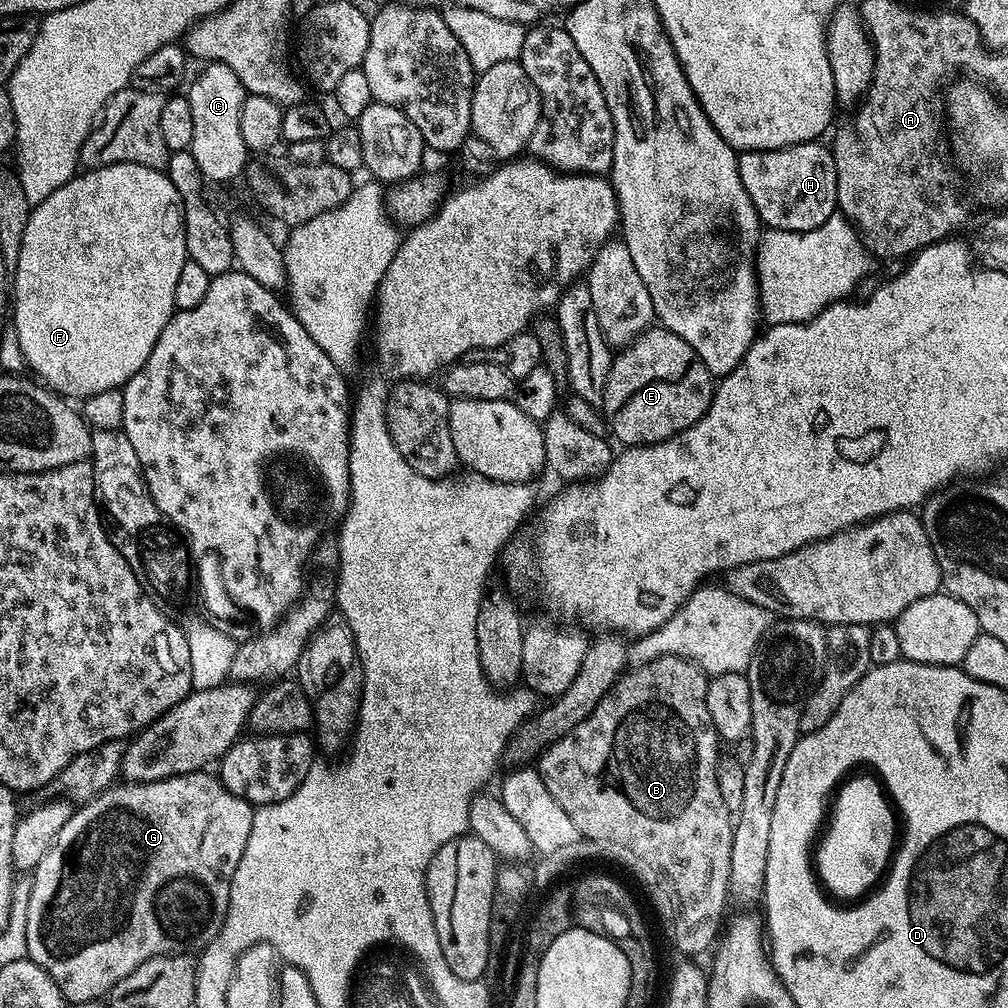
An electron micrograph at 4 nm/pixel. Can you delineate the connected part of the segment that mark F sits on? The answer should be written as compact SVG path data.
M107 164L105 168L81 171L70 182L66 182L66 186L58 186L58 190L50 194L50 198L31 209L18 253L17 268L10 280L10 311L12 310L12 324L27 367L32 367L56 391L53 393L64 398L87 398L111 388L123 389L130 377L142 370L146 358L150 358L150 350L154 350L154 342L158 342L158 336L162 334L166 322L170 322L170 318L177 311L174 290L178 287L182 266L189 260L184 233L184 205L185 202L167 171L141 164Z

